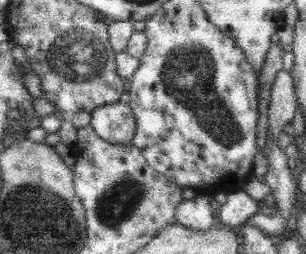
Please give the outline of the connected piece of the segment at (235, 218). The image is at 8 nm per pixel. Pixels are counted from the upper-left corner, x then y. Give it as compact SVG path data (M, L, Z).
M236 190L225 195L226 201L216 210L216 222L236 230L244 224L248 217L260 210L257 207L259 201L252 199L246 192Z

